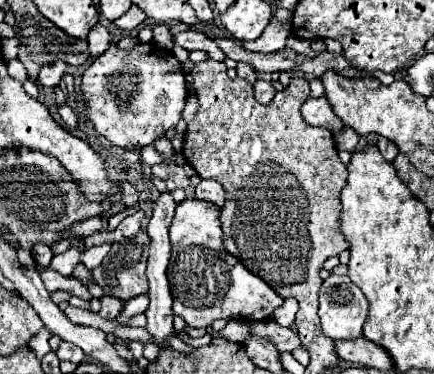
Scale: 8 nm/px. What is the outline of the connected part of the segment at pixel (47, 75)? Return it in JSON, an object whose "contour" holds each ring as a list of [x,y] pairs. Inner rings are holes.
{"contour":[[[56,61],[52,65],[44,65],[42,73],[38,73],[38,83],[44,85],[44,87],[56,87],[64,73],[66,73],[66,63],[64,61]]]}

